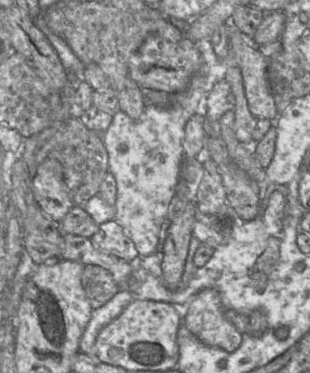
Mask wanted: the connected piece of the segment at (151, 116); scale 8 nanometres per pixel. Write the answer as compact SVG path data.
M202 39L195 44L202 54L203 64L192 76L188 87L173 94L174 102L171 107L149 105L145 107L138 121L133 121L126 113L118 110L107 130L101 134L108 154L108 171L116 181L114 220L134 242L141 257L158 251L161 228L180 180L185 125L195 114L204 117L208 94L216 83L225 79L226 63L218 57L211 41Z

